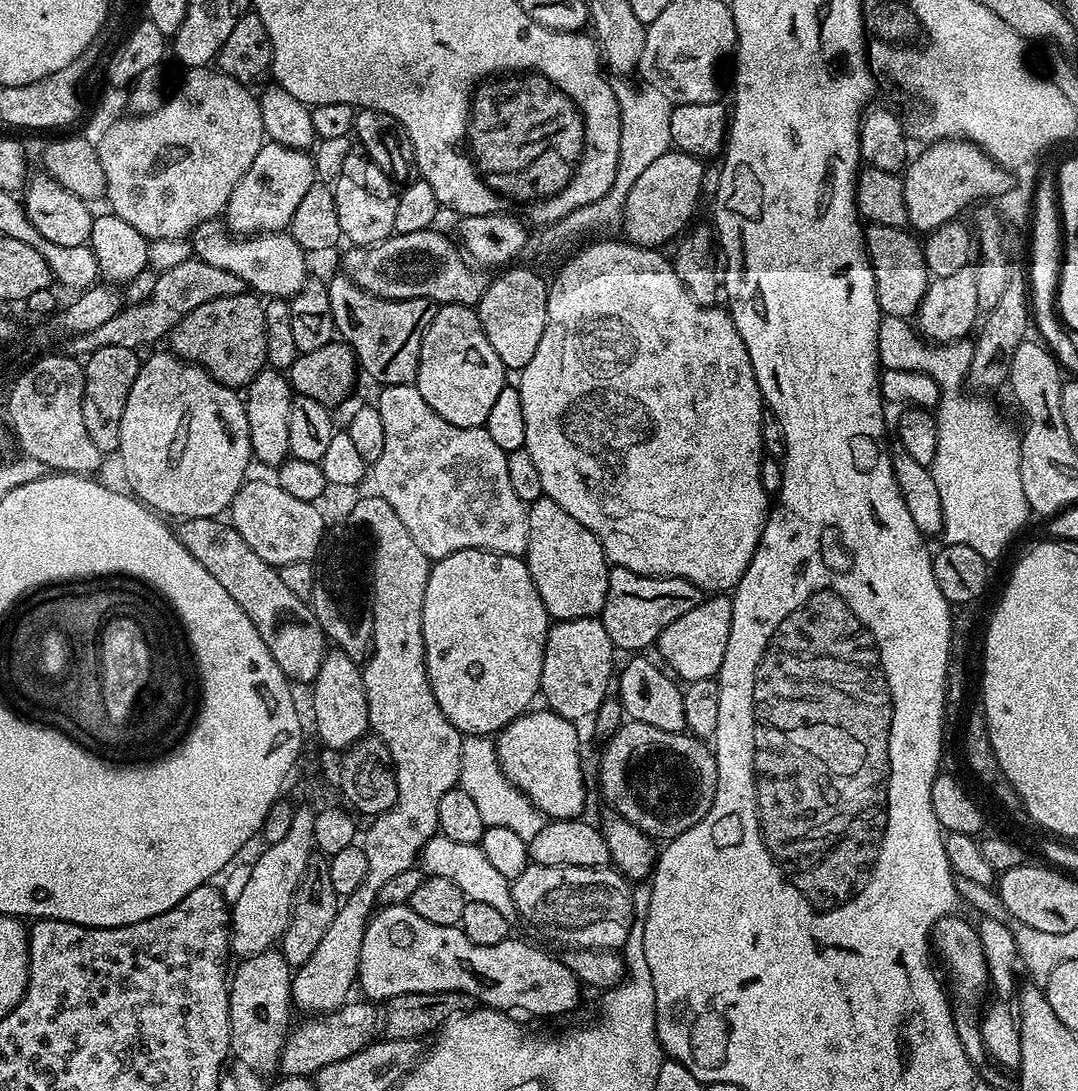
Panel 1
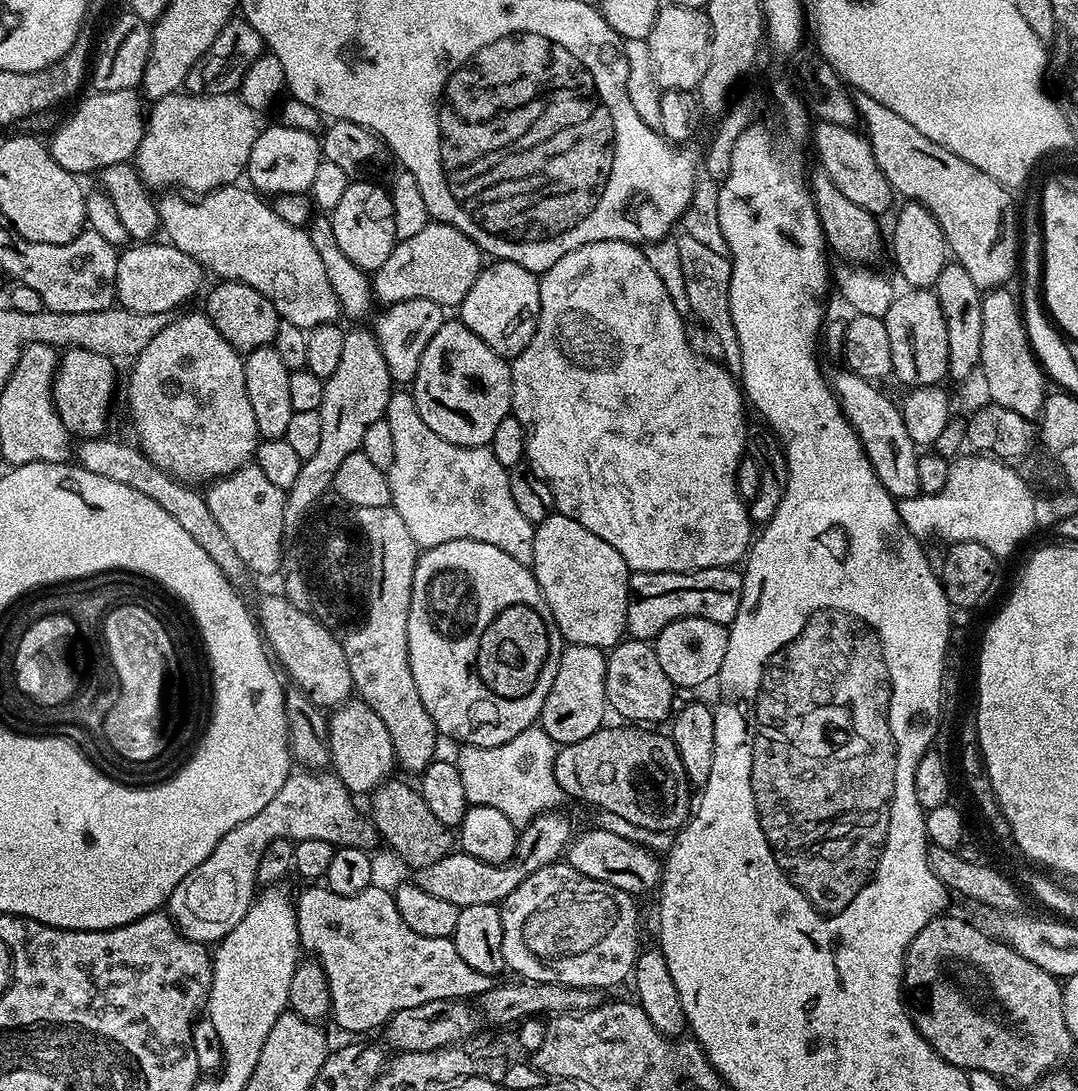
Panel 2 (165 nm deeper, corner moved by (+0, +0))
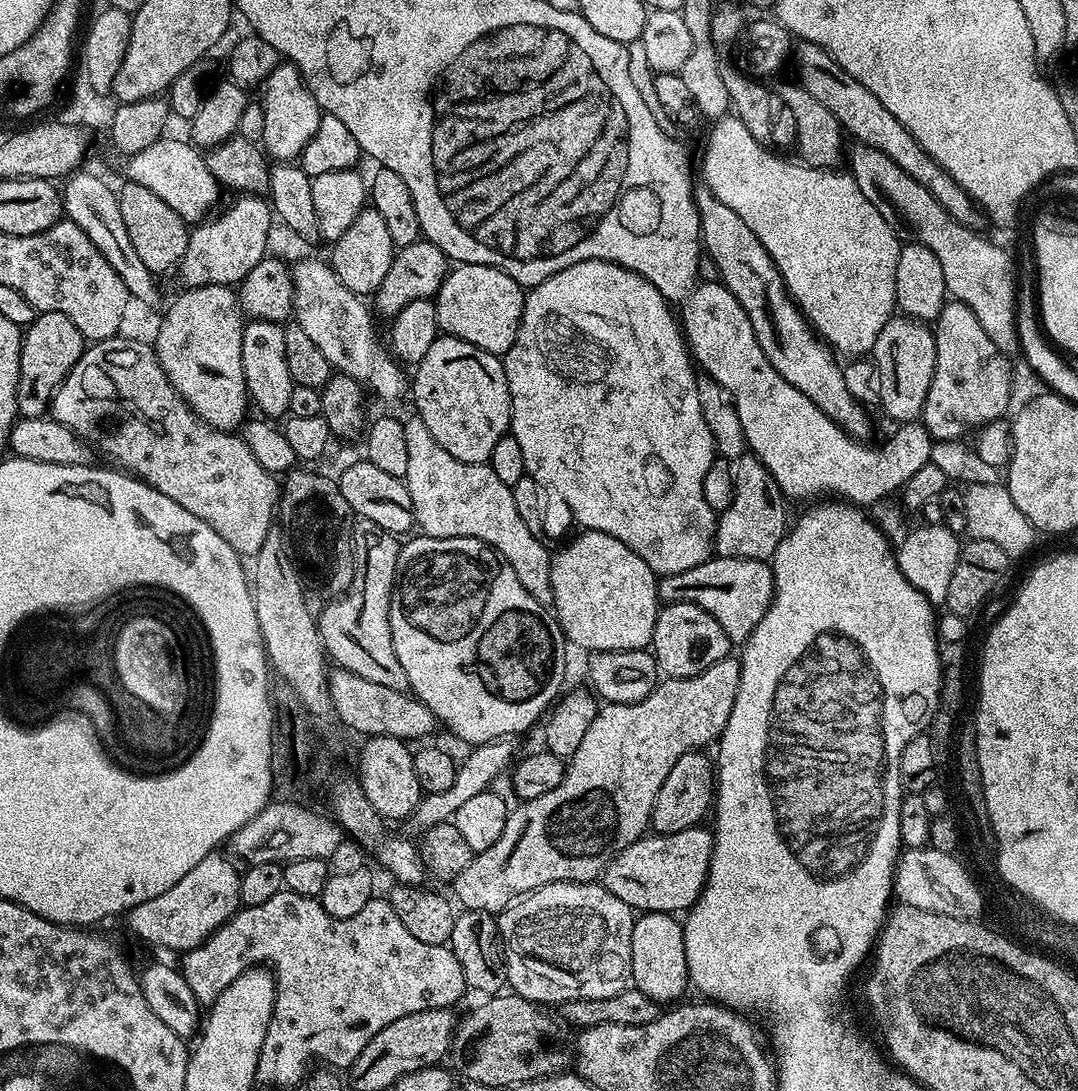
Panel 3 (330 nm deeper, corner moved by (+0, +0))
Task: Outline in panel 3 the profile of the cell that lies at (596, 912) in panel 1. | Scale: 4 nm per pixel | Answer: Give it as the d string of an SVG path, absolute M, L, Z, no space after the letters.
M554 882L542 886L538 890L521 896L514 904L508 905L498 916L498 935L502 941L503 954L506 961L506 984L515 995L523 1000L531 1000L533 1004L541 1006L559 1006L567 1000L581 1000L582 998L610 998L610 994L618 994L629 987L632 978L632 963L630 962L630 938L632 937L632 922L634 909L626 906L622 898L614 898L610 890L606 890L603 883L579 884L578 882Z

